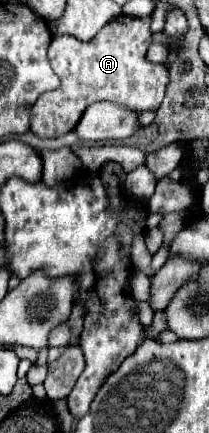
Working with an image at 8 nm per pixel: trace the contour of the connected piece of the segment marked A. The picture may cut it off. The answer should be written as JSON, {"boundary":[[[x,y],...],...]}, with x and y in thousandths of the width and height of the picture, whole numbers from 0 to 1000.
{"boundary":[[[565,37],[431,97],[383,97],[354,83],[258,83],[239,102],[239,148],[297,194],[258,212],[220,212],[182,226],[153,249],[144,300],[191,319],[287,319],[354,300],[402,254],[450,236],[545,236],[660,259],[756,254],[794,212],[804,162],[785,148],[699,139],[727,83],[718,51],[727,42]]]}

